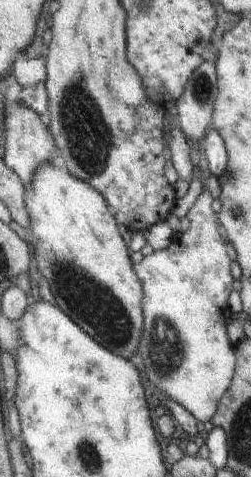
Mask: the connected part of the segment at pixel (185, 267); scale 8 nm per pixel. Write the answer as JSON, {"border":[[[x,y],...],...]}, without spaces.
{"border":[[[204,181],[203,185],[206,190],[186,215],[190,219],[189,228],[175,234],[167,249],[154,251],[133,265],[142,287],[144,326],[137,353],[143,359],[145,377],[157,387],[159,394],[182,405],[199,423],[213,419],[224,393],[232,384],[235,369],[235,355],[225,331],[229,317],[227,297],[233,283],[231,261],[225,250],[225,241],[219,235],[211,207],[213,199]]]}

